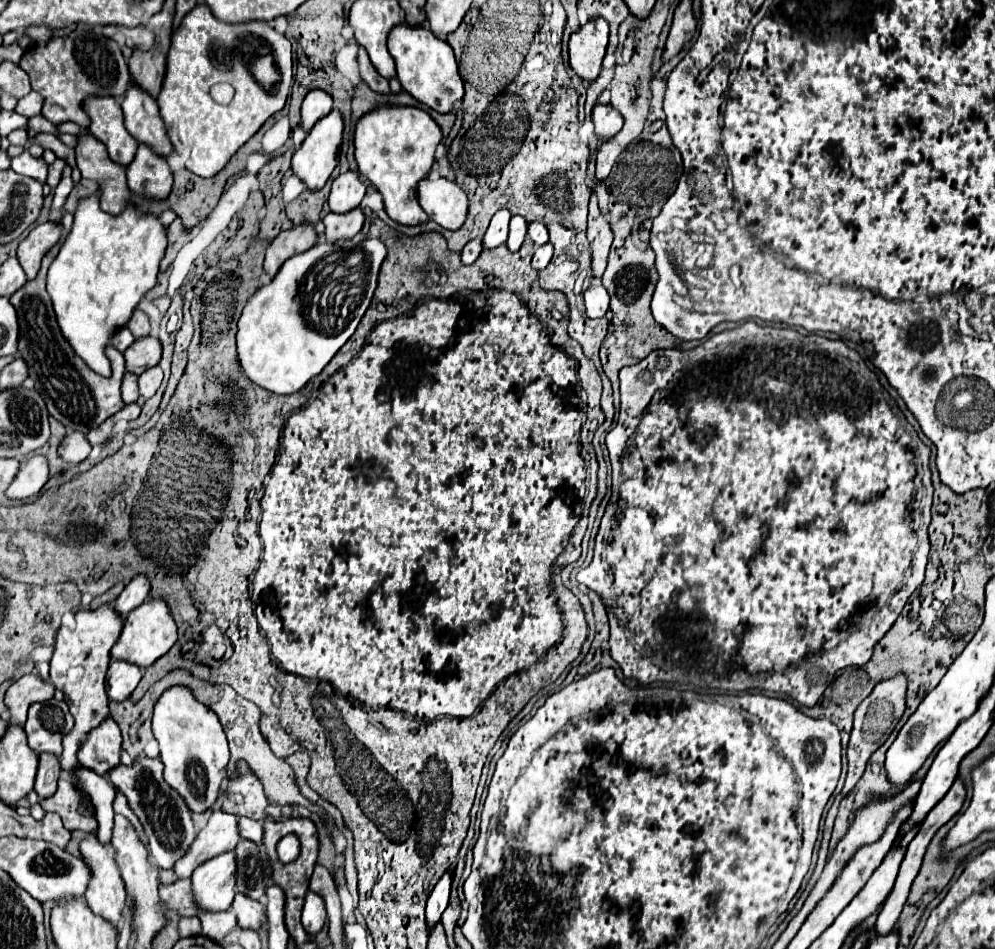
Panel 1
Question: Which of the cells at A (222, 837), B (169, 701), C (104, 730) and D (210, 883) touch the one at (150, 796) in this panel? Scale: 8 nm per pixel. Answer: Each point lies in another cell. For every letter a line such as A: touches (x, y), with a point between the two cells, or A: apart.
A: touches (186, 851)
B: touches (174, 787)
C: touches (111, 768)
D: apart

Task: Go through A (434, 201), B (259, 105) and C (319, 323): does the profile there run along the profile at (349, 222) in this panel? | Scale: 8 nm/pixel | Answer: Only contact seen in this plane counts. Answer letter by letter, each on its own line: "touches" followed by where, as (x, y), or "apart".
A: apart
B: apart
C: touches (337, 241)

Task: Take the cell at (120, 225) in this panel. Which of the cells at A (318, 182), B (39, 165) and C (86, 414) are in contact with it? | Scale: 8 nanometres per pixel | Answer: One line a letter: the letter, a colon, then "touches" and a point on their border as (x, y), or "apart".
A: apart
B: apart
C: touches (63, 334)

